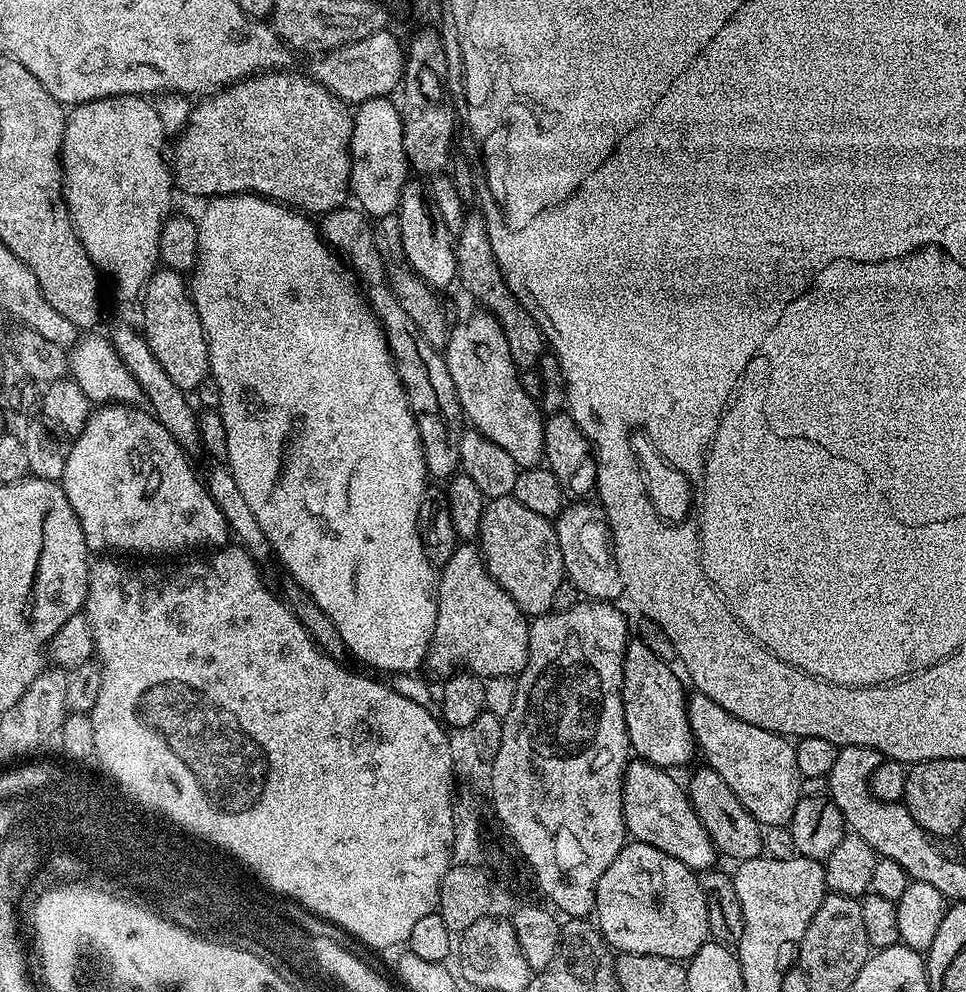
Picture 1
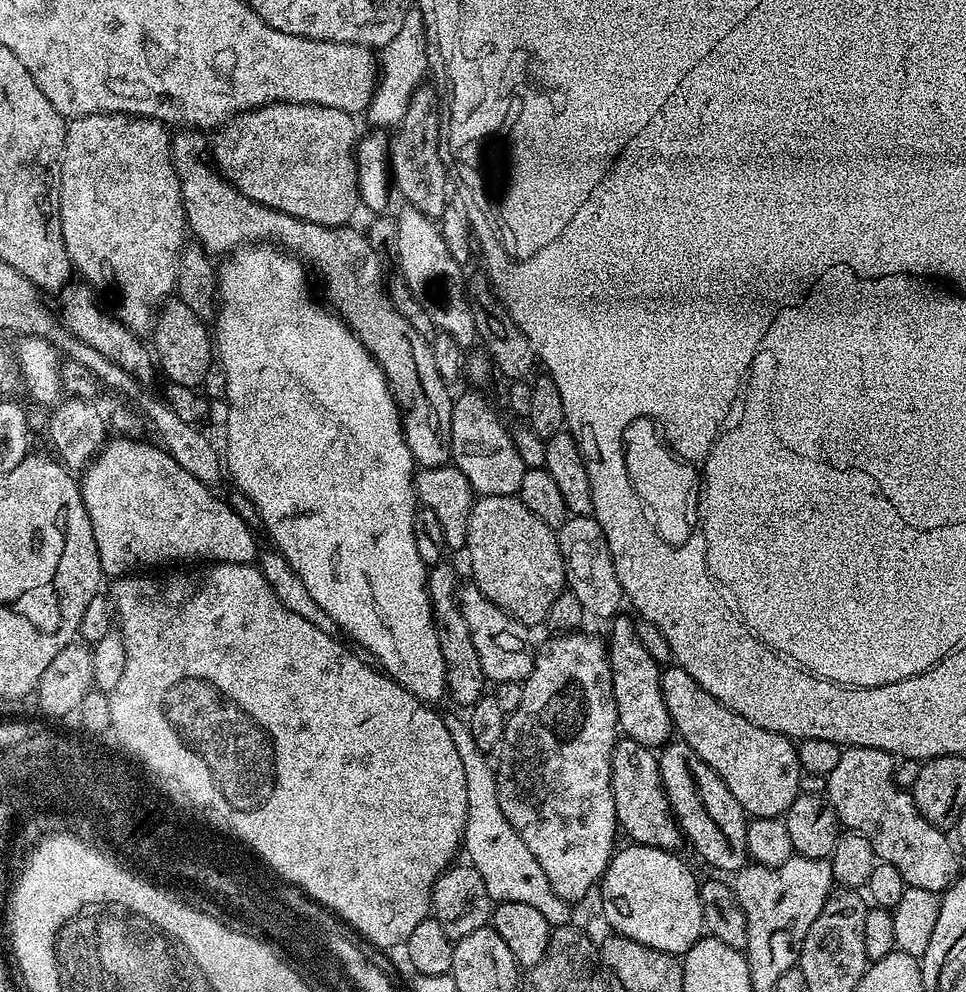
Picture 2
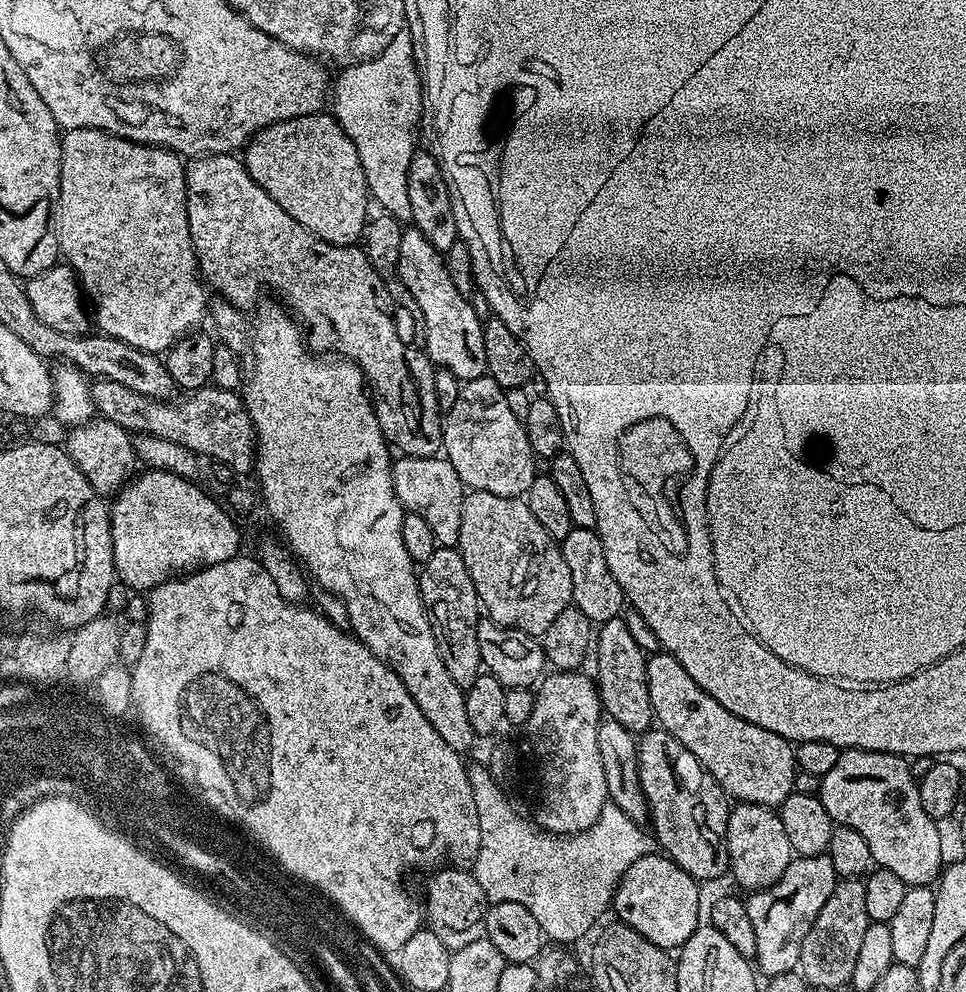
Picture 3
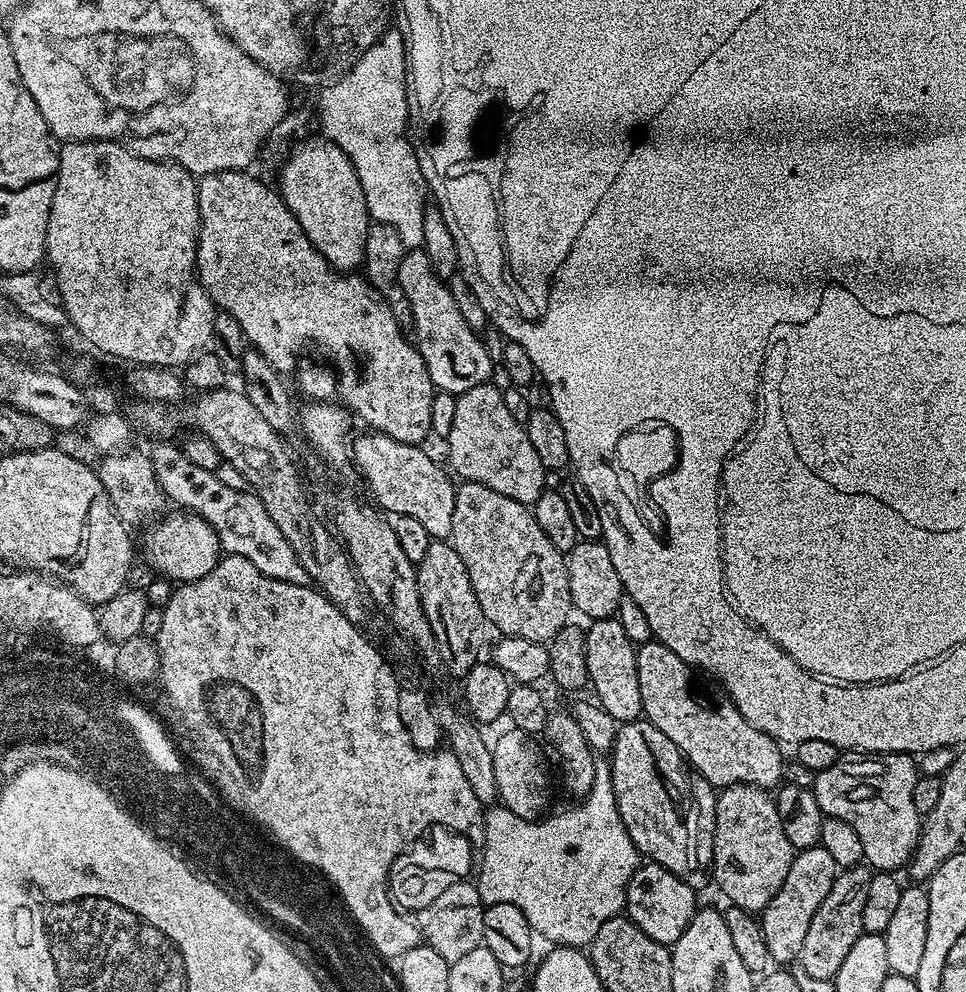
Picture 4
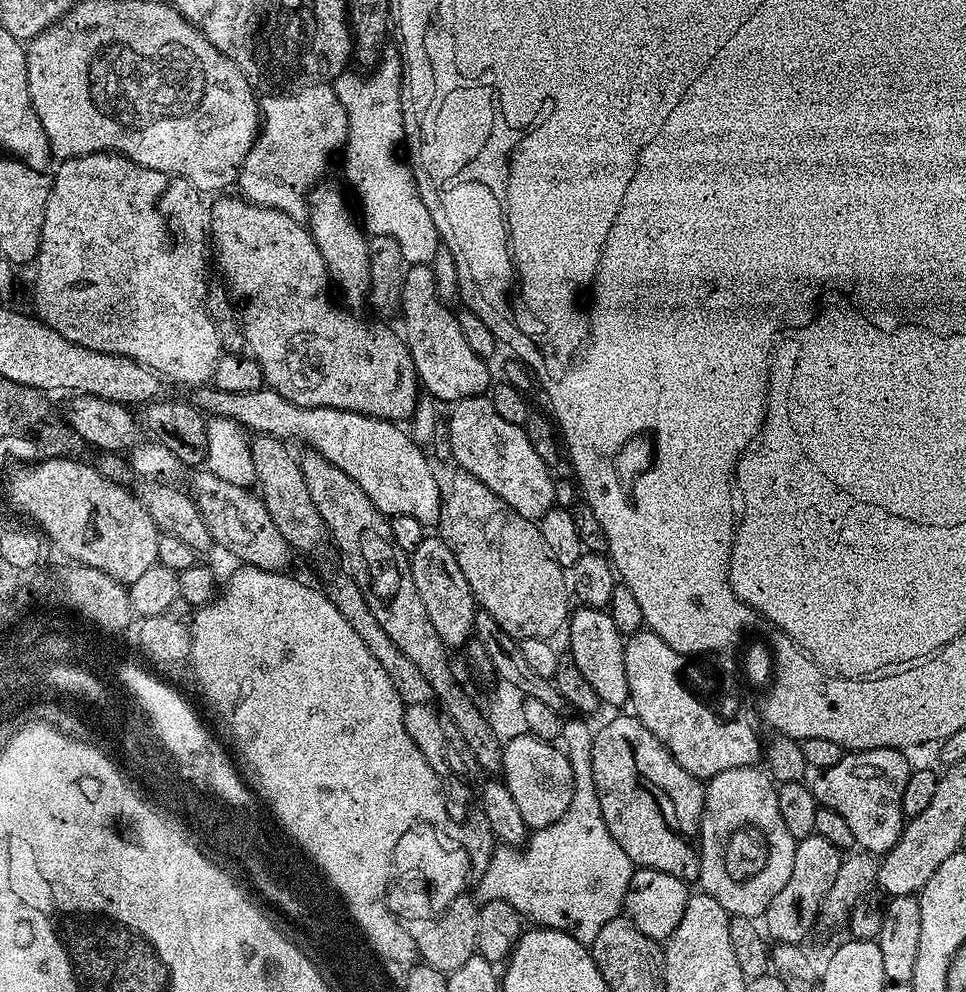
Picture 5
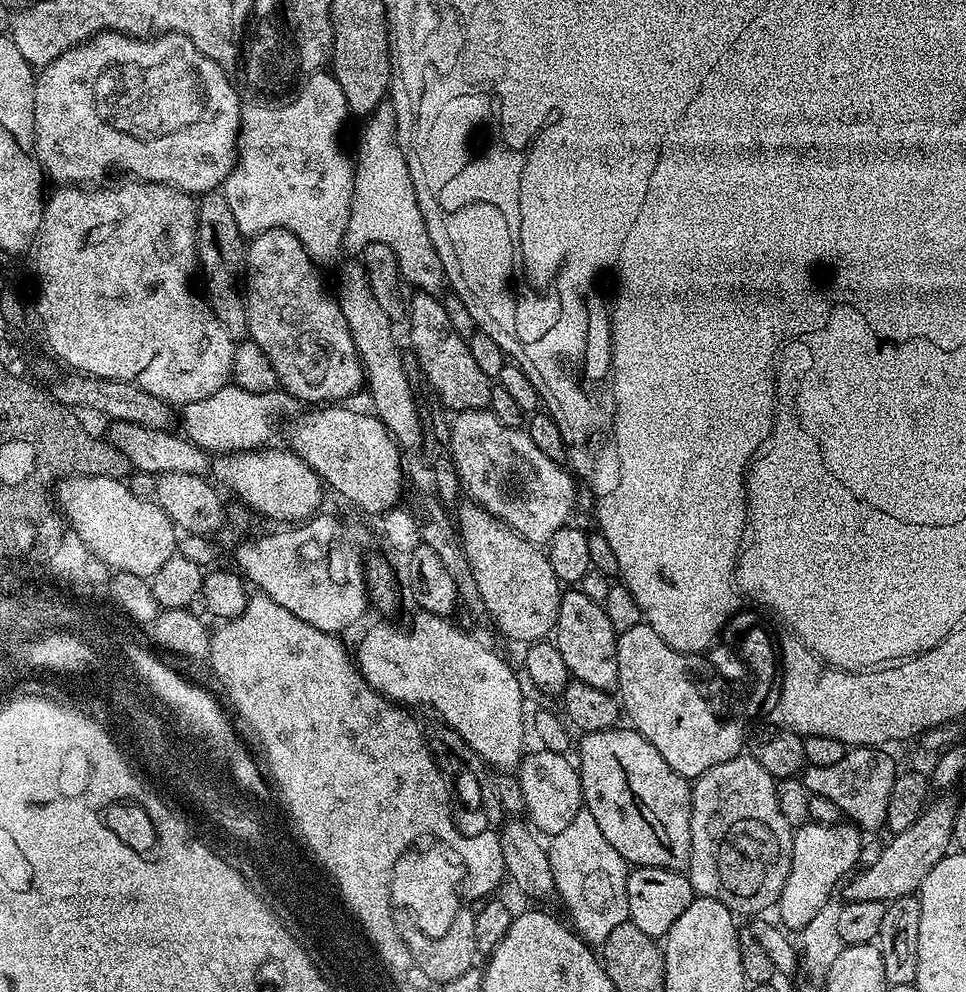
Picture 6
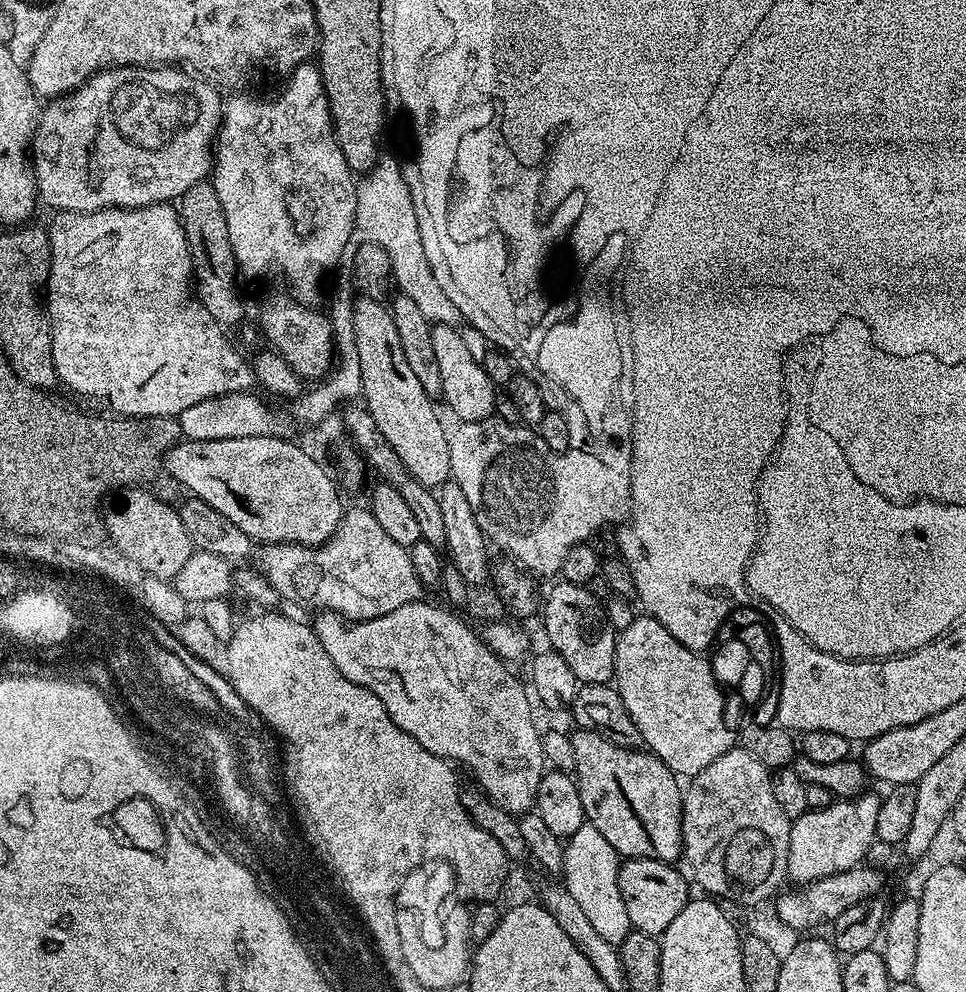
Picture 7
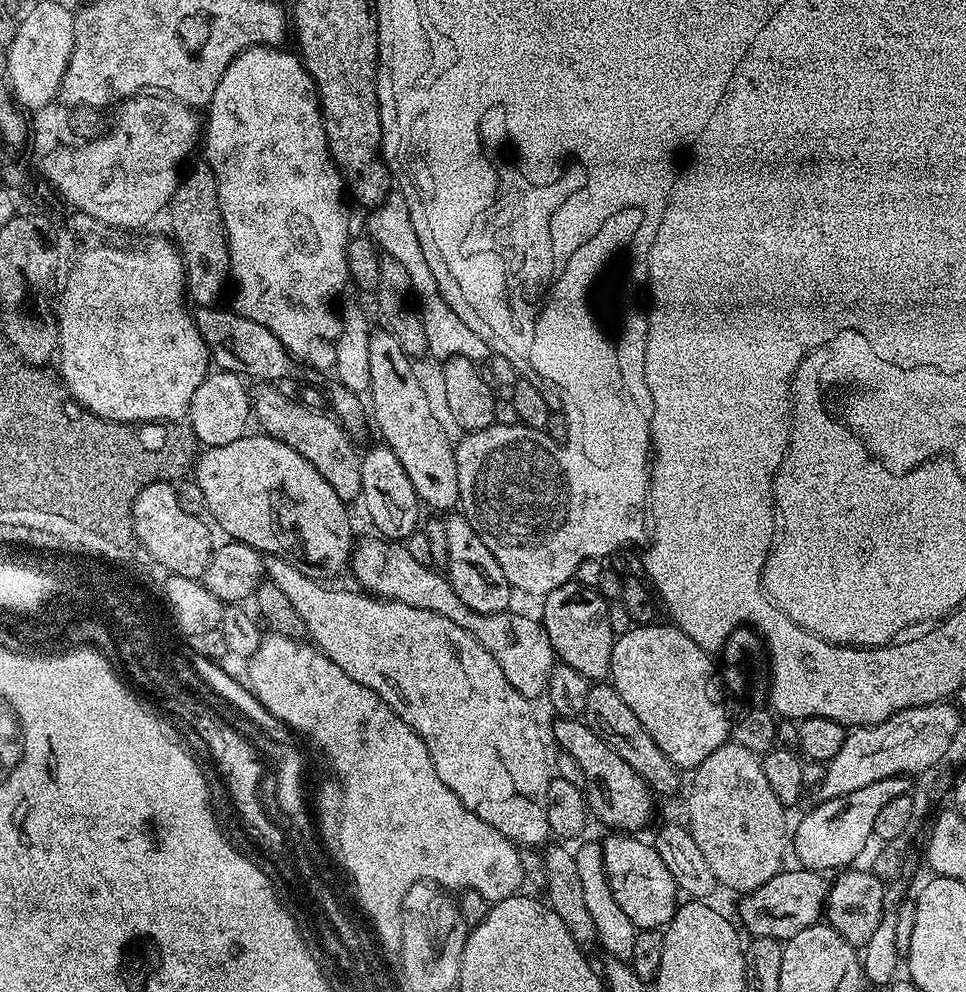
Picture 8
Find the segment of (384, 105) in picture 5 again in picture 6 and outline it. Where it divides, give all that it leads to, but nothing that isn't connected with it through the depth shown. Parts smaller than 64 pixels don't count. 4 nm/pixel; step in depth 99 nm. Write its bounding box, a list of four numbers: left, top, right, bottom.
[344,114,446,297]

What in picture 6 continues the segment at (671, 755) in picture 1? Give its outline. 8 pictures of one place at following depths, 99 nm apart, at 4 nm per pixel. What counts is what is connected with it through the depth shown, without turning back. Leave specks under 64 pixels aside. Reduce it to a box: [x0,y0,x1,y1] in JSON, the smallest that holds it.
[554,590,617,693]

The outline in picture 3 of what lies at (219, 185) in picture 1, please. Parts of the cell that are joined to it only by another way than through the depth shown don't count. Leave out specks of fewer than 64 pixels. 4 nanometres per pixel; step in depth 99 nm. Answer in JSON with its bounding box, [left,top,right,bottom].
[242,114,370,245]

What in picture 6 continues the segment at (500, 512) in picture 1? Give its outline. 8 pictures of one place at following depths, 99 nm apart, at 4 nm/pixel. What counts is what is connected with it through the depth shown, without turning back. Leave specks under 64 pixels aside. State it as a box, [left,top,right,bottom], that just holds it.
[459,503,562,641]

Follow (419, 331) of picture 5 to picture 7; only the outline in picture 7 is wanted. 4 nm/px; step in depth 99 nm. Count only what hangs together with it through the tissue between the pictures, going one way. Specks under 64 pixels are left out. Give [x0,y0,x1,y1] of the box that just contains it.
[430,324,497,422]

